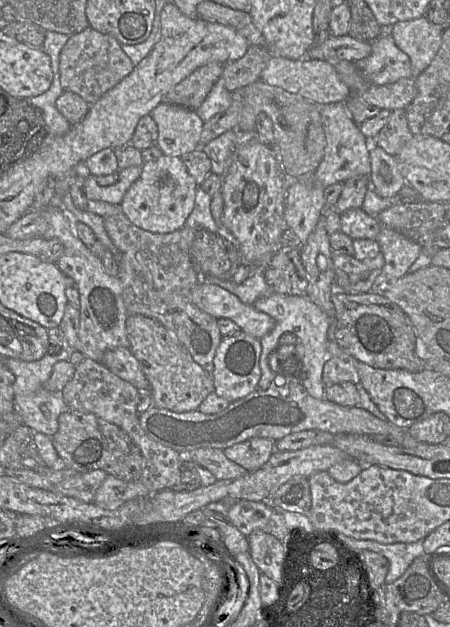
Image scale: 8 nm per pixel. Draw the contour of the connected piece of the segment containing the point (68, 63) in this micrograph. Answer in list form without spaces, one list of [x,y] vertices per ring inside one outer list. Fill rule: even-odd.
[[[90,26],[69,36],[59,57],[60,82],[63,91],[77,93],[89,105],[99,100],[135,68],[120,44],[114,37],[103,34]]]

